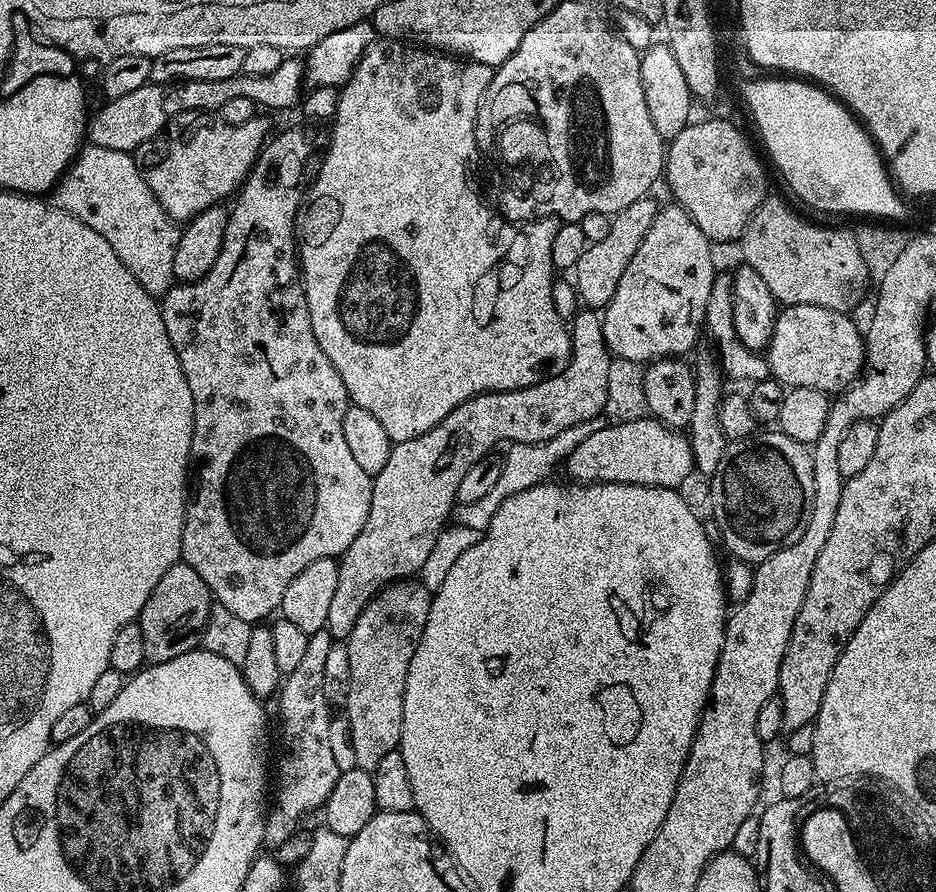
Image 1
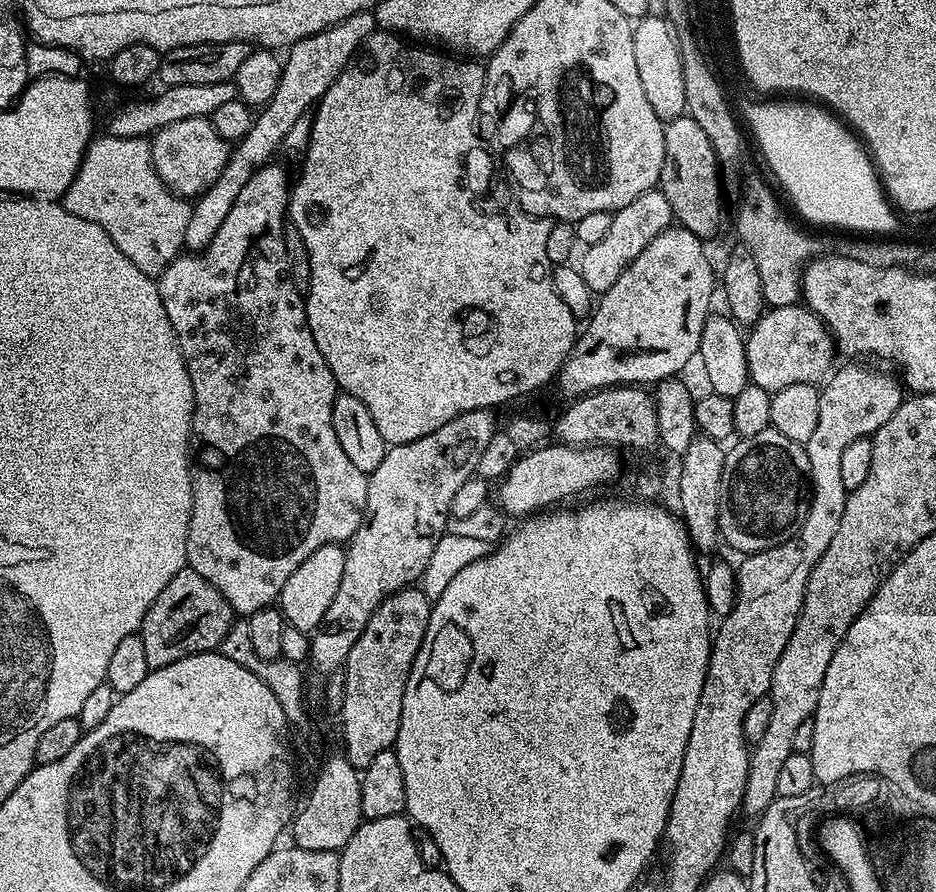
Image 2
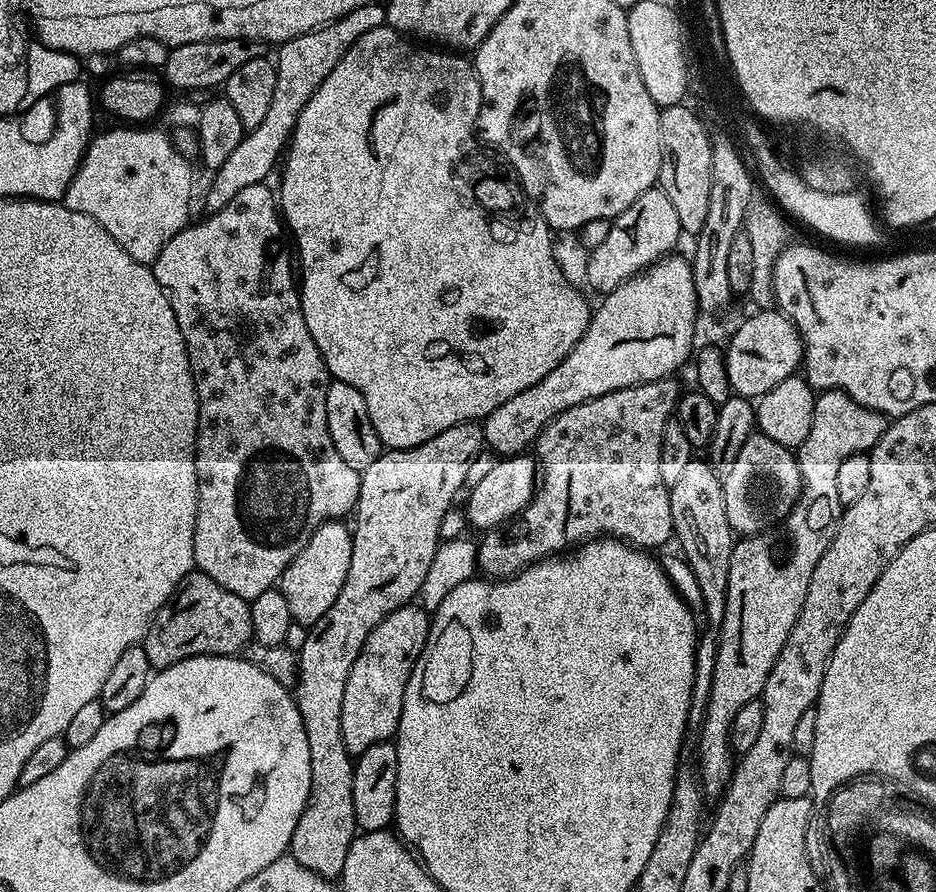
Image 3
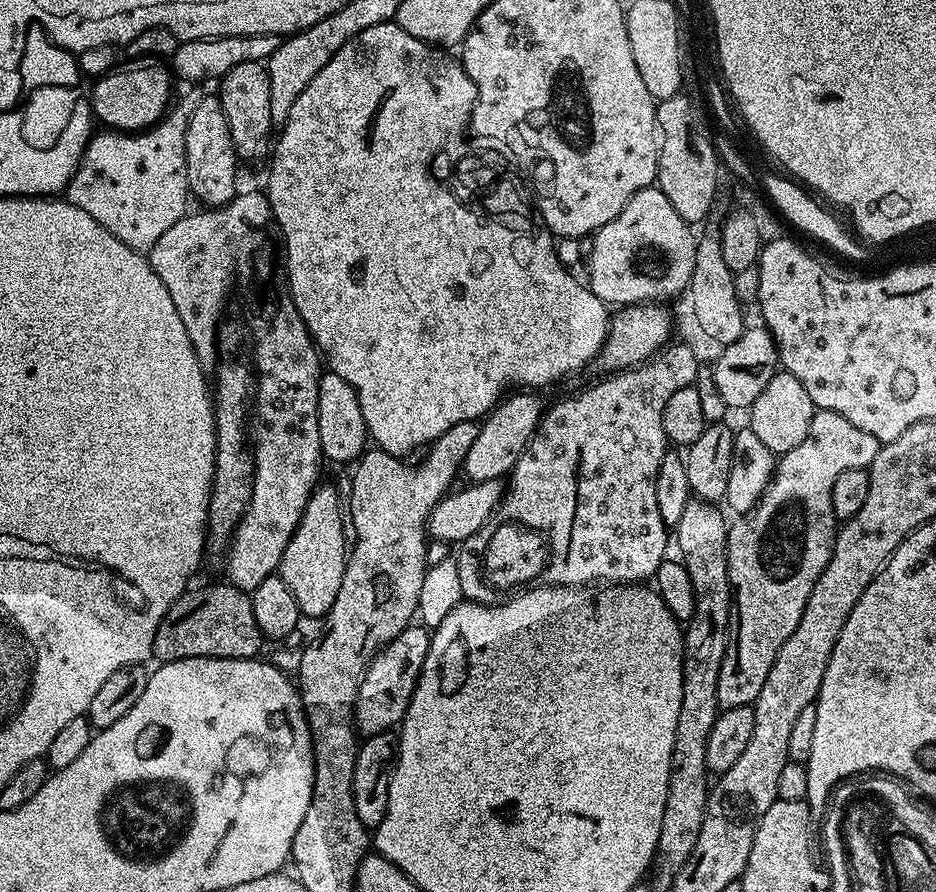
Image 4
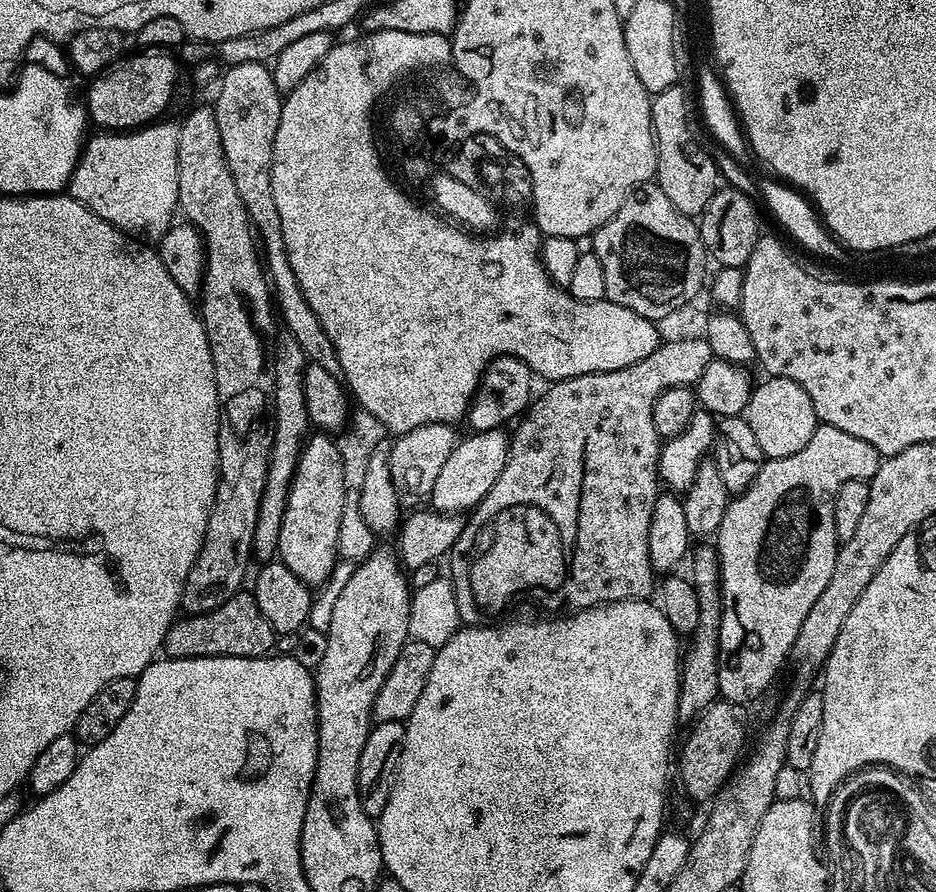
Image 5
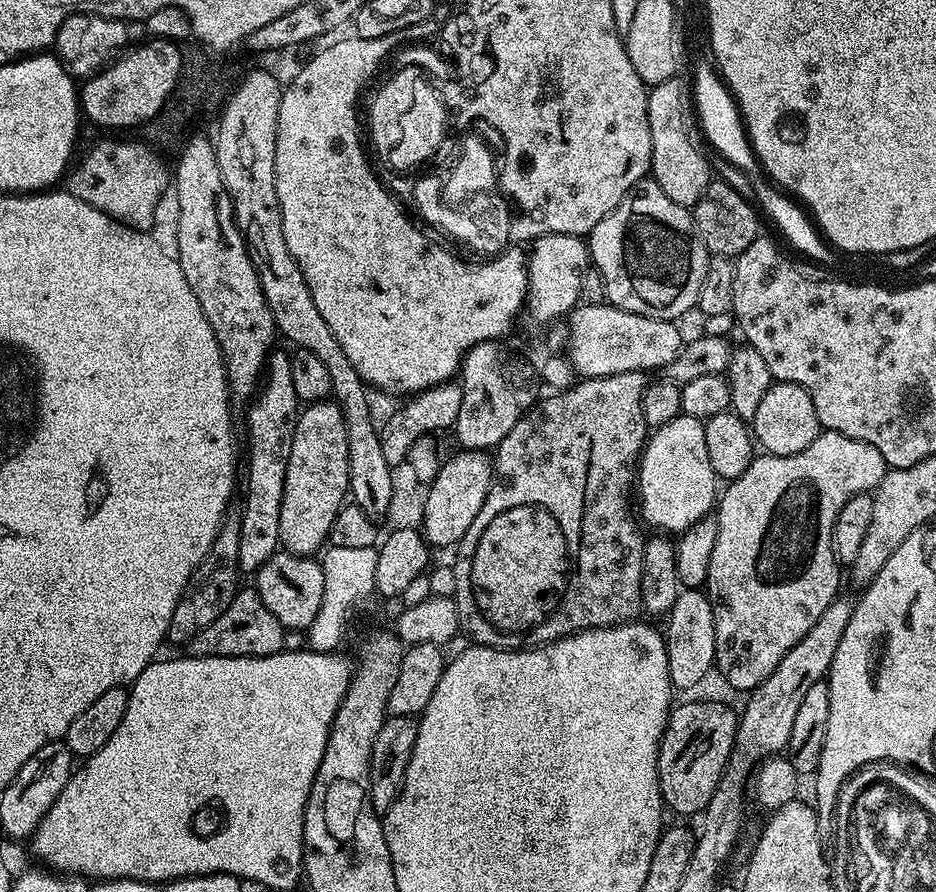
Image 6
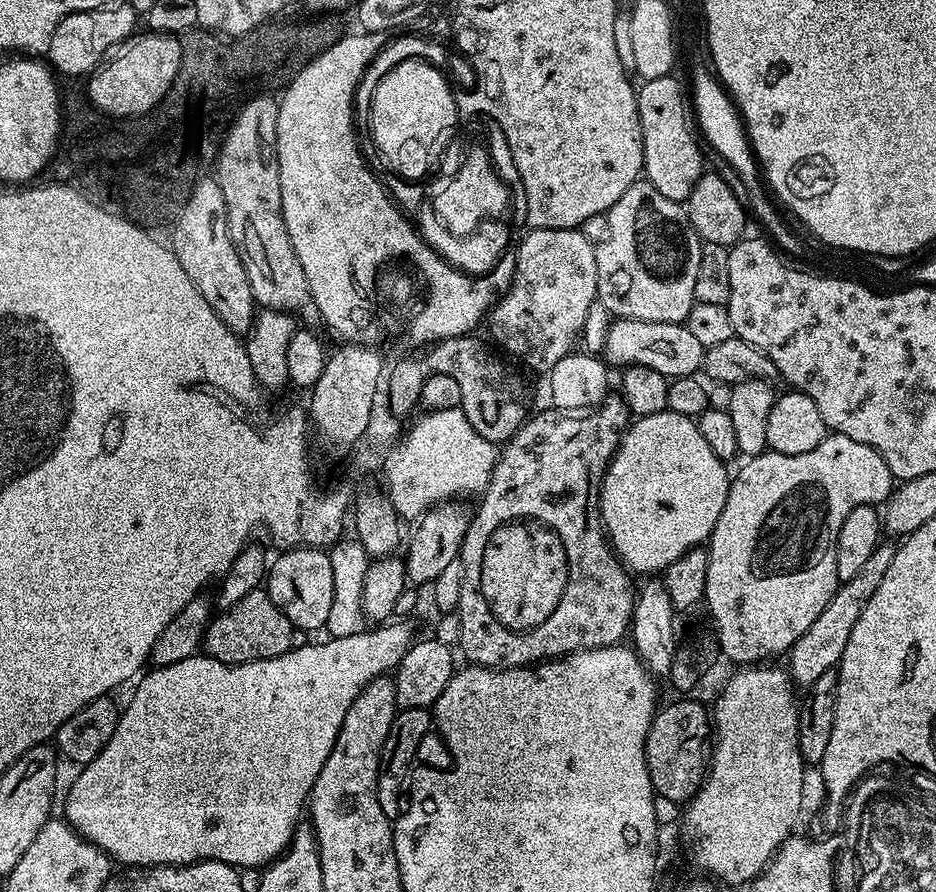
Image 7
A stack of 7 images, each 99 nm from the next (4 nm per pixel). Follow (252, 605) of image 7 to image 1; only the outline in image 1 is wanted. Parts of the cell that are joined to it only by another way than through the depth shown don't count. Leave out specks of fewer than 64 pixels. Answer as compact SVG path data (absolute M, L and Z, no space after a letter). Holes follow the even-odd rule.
M181 562L170 566L170 570L162 574L158 586L150 590L150 598L146 598L146 606L142 606L138 617L146 646L147 663L170 662L170 658L197 651L201 647L201 633L207 625L213 607L212 592L190 565Z

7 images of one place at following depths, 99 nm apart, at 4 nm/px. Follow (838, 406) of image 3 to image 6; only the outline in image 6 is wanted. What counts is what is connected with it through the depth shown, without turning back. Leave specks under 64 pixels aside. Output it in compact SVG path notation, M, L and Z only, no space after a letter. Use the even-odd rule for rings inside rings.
M824 430L821 431L818 438L814 438L814 442L810 442L810 446L806 446L806 450L793 456L757 455L749 468L725 487L728 488L725 492L723 489L718 500L718 507L714 512L718 522L718 542L714 542L714 554L710 554L710 574L706 585L706 595L708 603L712 605L713 621L716 624L715 667L718 670L720 668L725 682L730 687L737 688L738 691L744 692L743 694L748 694L762 682L766 682L766 678L770 678L770 674L774 674L774 666L778 666L778 662L782 662L782 658L786 658L789 650L798 646L798 642L802 642L802 638L806 638L810 626L814 626L814 622L818 622L818 618L822 618L822 610L826 606L830 606L830 602L837 597L836 590L840 586L842 568L832 549L832 535L834 534L834 522L838 518L838 510L842 510L842 506L846 506L846 502L850 502L850 498L854 498L859 492L871 493L876 489L882 482L885 471L886 465L882 454L878 450L874 450L874 446L870 446L858 438L850 438L846 434Z

